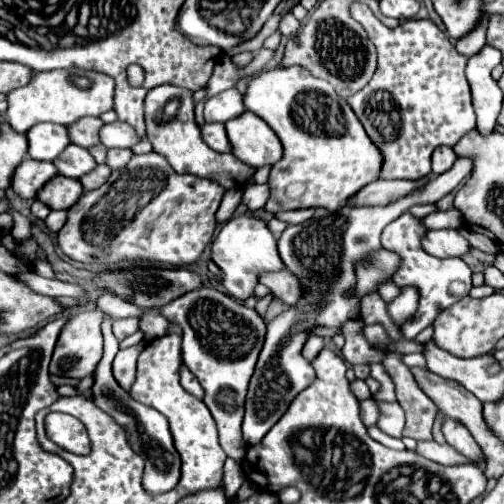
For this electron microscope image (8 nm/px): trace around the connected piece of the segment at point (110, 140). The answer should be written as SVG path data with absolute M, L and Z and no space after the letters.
M115 121L115 123L109 123L101 129L101 143L105 147L133 147L137 145L141 139L139 135L135 133L135 129L123 121Z

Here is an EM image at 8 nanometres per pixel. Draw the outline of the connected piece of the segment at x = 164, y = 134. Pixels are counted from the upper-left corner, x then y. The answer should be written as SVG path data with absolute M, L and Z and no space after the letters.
M159 85L149 91L145 99L145 123L147 123L147 139L153 145L153 151L165 155L169 165L177 173L191 173L197 177L215 179L225 189L241 189L243 183L253 175L253 169L239 161L235 155L223 155L203 141L199 125L195 123L195 101L193 93L185 87L175 85Z

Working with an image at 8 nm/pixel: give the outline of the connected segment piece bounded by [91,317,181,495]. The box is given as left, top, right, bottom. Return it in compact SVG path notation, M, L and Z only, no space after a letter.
M111 317L103 319L101 331L103 331L103 337L105 337L105 353L103 353L103 359L99 361L99 365L95 369L95 385L91 387L93 403L99 409L107 411L121 427L125 427L127 441L129 441L131 449L145 459L143 487L153 495L165 493L165 491L169 491L177 485L179 475L181 475L181 457L179 457L179 453L173 445L173 435L169 431L169 423L159 411L131 399L131 395L127 391L123 391L123 387L119 387L119 383L111 375L111 363L113 363L113 357L117 355L117 351L119 351L119 341L115 339L115 335L111 331Z

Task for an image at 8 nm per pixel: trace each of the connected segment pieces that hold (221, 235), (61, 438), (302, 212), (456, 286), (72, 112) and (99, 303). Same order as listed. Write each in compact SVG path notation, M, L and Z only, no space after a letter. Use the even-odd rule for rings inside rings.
M253 215L233 217L221 227L211 243L211 259L223 271L223 287L237 301L245 301L255 293L255 287L259 285L259 273L285 269L277 251L277 239L267 229L265 221Z
M49 413L45 419L45 429L51 441L71 453L89 453L91 449L85 425L73 415Z
M295 209L295 211L283 211L283 213L277 213L275 217L289 223L289 225L299 225L303 221L307 221L311 215L315 213L315 209Z
M403 213L399 219L389 223L381 235L381 245L389 251L395 251L401 257L401 267L393 275L393 283L399 287L415 287L419 293L419 305L417 305L415 315L399 327L399 331L403 333L405 339L415 339L417 333L421 333L421 327L427 327L435 321L439 311L443 311L445 307L451 307L459 299L467 297L471 291L471 275L473 273L467 267L467 263L463 263L457 257L439 259L439 257L427 255L421 247L421 237L425 233L427 233L427 229L419 223L417 217L413 217L411 213Z
M55 69L47 73L35 73L27 87L19 87L7 95L9 109L7 121L19 133L27 133L33 125L51 121L59 125L71 125L81 117L99 117L105 111L113 109L115 81L105 73L83 71L83 69ZM83 79L89 81L89 87L83 87Z
M103 294L96 298L96 306L114 319L136 317L141 319L144 310L121 299L119 296Z

